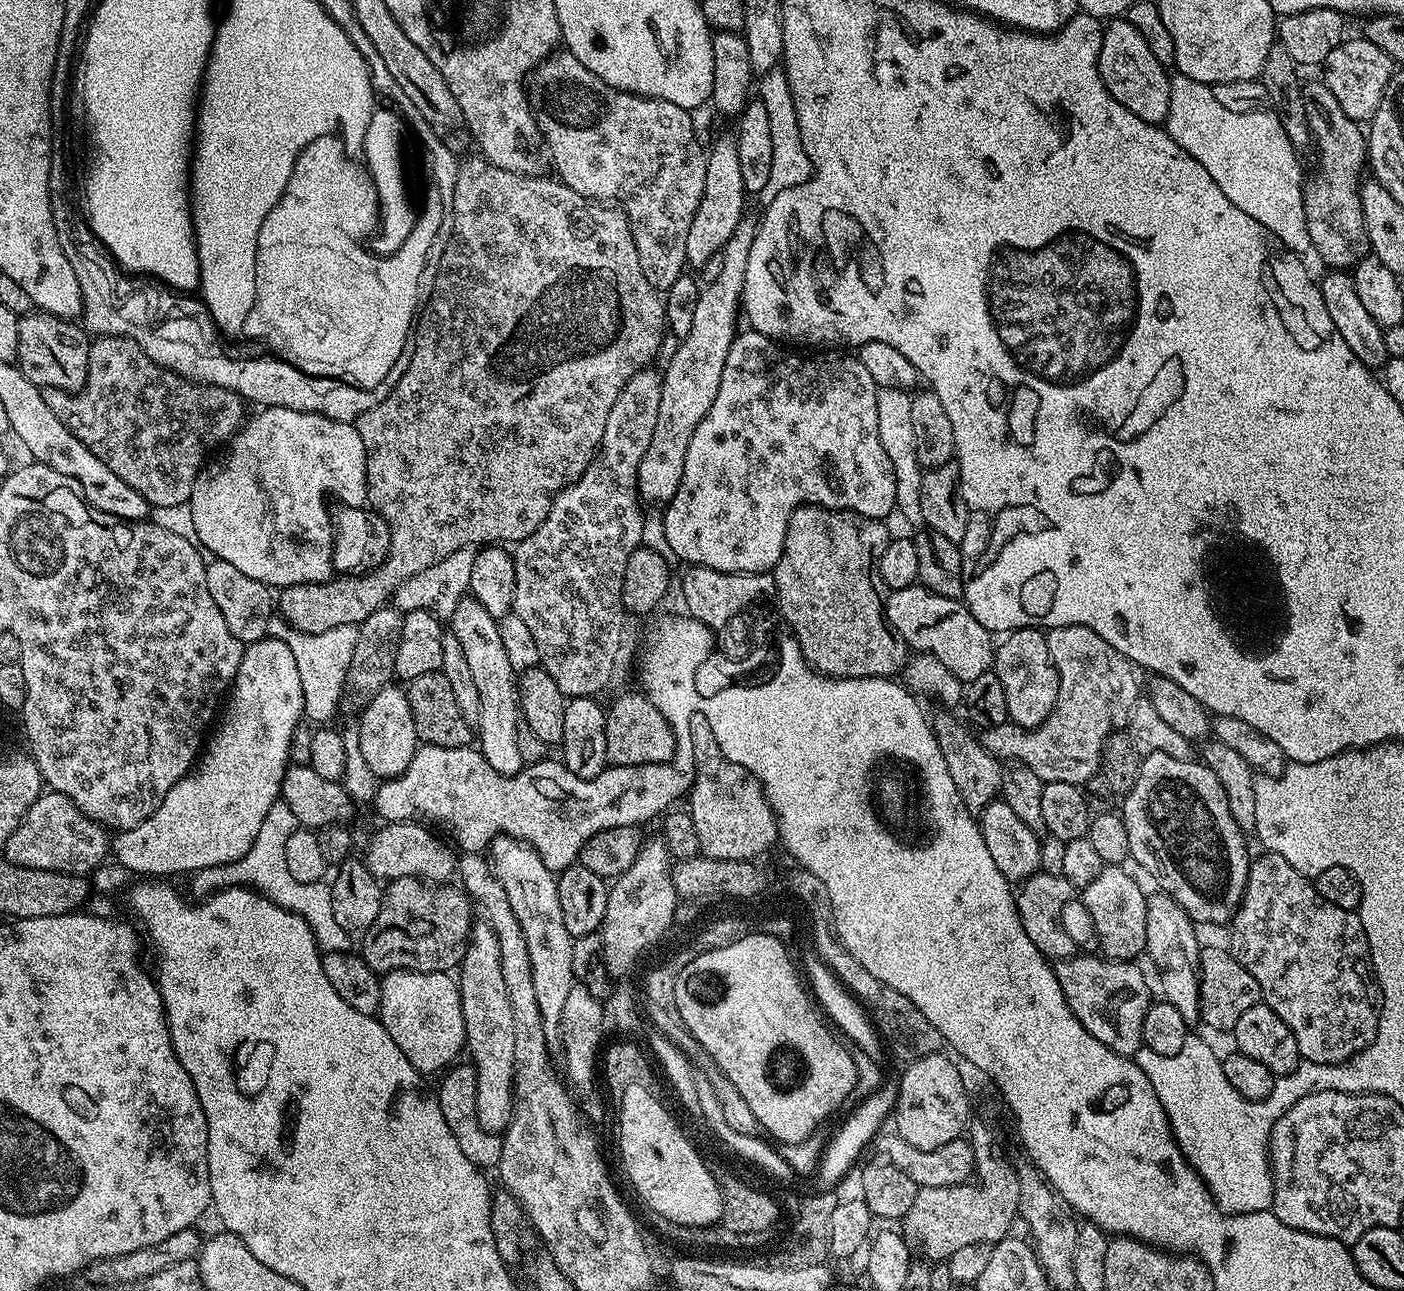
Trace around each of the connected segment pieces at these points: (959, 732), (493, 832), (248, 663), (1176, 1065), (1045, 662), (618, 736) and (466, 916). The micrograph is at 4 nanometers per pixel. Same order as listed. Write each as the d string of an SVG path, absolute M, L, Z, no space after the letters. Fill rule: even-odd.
M940 710L935 717L931 717L932 733L938 738L938 746L942 750L942 758L946 758L946 767L950 769L950 779L954 782L954 786L958 789L958 798L962 798L962 802L968 807L969 812L979 814L984 811L984 807L992 800L997 799L1001 795L1001 761L990 755L985 750L983 743L964 726L965 721L956 717L957 713L952 710Z
M422 746L422 754L412 759L410 772L405 772L405 774L406 778L402 778L400 784L404 784L410 776L412 776L412 782L408 780L406 804L402 804L402 810L398 810L398 812L406 812L404 822L411 821L413 818L424 818L420 816L429 816L430 819L445 824L456 835L455 847L461 853L483 853L497 834L512 836L515 840L524 841L535 852L541 853L544 865L553 874L559 874L565 868L577 863L584 843L591 838L590 820L586 820L584 816L604 804L604 790L598 786L598 784L604 784L604 772L592 780L583 780L555 758L529 764L521 768L515 776L503 776L493 770L490 762L486 762L484 755L475 747L439 748L434 746L434 750L429 750L427 746ZM548 812L572 815L562 820L554 820L550 818Z
M265 638L247 645L244 650L244 657L236 671L236 678L232 682L230 691L227 693L228 709L224 712L224 717L220 720L220 729L216 733L211 733L210 739L207 741L206 747L203 749L202 755L199 757L198 763L193 767L188 775L183 776L175 786L170 790L170 794L166 794L166 798L162 798L162 802L158 806L158 810L154 810L154 814L150 814L150 818L146 818L146 822L142 822L134 828L125 828L119 833L120 836L111 841L110 848L114 853L114 860L120 863L131 874L135 874L140 878L172 878L175 872L186 872L193 874L200 868L214 867L219 864L232 864L234 861L243 858L250 850L251 844L254 842L255 834L258 832L260 824L267 811L270 810L273 803L278 800L282 792L284 782L284 773L289 767L290 761L288 751L291 746L291 738L295 732L297 725L301 723L302 713L304 711L304 699L302 698L302 684L298 678L298 668L294 662L294 656L290 650L287 639L272 640L273 638Z
M1188 1038L1178 1054L1173 1057L1164 1057L1154 1050L1141 1046L1135 1054L1136 1065L1150 1078L1154 1090L1168 1115L1168 1123L1172 1126L1172 1134L1180 1155L1188 1161L1189 1165L1203 1180L1212 1194L1212 1199L1228 1214L1242 1212L1263 1212L1272 1206L1272 1174L1270 1171L1270 1157L1268 1155L1268 1139L1272 1136L1272 1127L1302 1098L1311 1092L1335 1092L1340 1083L1340 1071L1343 1064L1319 1064L1301 1059L1300 1065L1288 1076L1276 1077L1276 1084L1267 1093L1264 1104L1259 1098L1247 1100L1242 1098L1238 1090L1226 1082L1224 1065L1221 1057L1204 1040Z
M1017 628L999 641L994 652L994 671L1006 690L1006 710L1019 728L1036 728L1052 713L1058 698L1058 670L1050 658L1047 635L1038 628Z
M643 691L628 692L625 696L620 696L609 707L606 712L606 754L608 764L612 766L623 766L633 768L639 764L667 764L672 755L676 753L676 739L658 706L650 702Z
M407 876L391 881L383 889L378 918L374 918L374 922L362 936L362 940L364 940L363 958L373 972L387 974L407 970L410 972L451 973L453 970L459 969L468 949L468 936L472 933L474 904L463 887L451 888L452 886L448 882L425 882L416 879L415 876Z

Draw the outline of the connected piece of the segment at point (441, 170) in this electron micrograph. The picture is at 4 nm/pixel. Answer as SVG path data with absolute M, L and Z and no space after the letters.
M359 25L356 27L356 32L351 32L348 37L353 46L358 50L358 54L362 54L362 58L368 63L368 72L372 75L373 89L375 89L379 95L381 92L382 95L389 96L389 98L393 100L391 103L398 109L401 117L403 117L411 127L413 124L413 126L420 131L421 142L428 147L429 154L433 156L431 183L439 190L440 197L442 198L442 226L438 226L436 247L433 249L433 252L426 254L426 266L422 266L422 278L419 279L419 292L421 297L427 298L431 296L434 290L434 282L436 281L432 276L432 264L440 264L441 254L446 250L446 242L450 242L450 234L454 234L454 182L458 178L460 165L453 152L440 141L438 134L434 134L434 130L428 126L426 118L422 118L422 114L418 114L418 106L414 106L414 102L402 90L402 86L398 86L398 82L394 82L394 77L390 75L390 70L386 67L386 61L378 54L378 50L374 48L374 42L370 42L366 30L362 30L362 26Z

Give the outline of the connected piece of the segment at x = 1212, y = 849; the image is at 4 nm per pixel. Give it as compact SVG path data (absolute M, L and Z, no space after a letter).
M1162 753L1143 757L1137 780L1123 797L1122 803L1131 859L1136 859L1164 887L1161 889L1180 904L1191 921L1200 926L1227 925L1240 909L1244 887L1248 885L1250 855L1244 845L1245 833L1240 831L1231 817L1226 794L1207 765L1195 759L1182 761Z

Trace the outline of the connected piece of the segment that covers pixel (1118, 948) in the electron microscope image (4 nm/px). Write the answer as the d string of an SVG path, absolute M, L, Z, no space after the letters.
M1105 865L1092 886L1085 889L1083 902L1088 910L1101 953L1113 960L1133 961L1146 950L1147 895L1121 865Z

